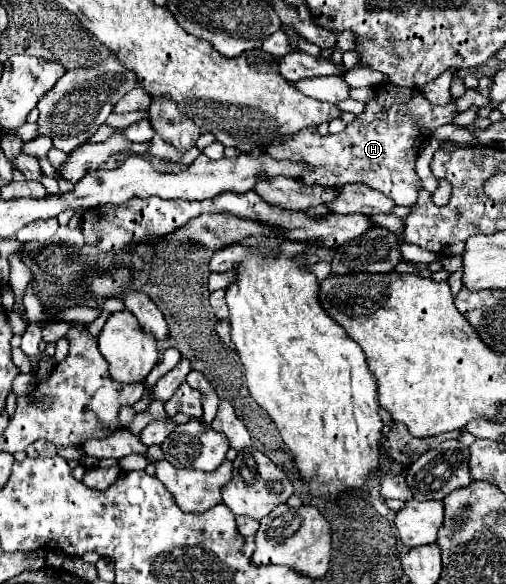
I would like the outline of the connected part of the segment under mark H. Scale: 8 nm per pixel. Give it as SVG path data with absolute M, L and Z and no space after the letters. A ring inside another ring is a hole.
M391 82L379 84L375 92L375 100L371 100L361 116L356 116L343 132L321 138L317 128L301 130L297 136L289 136L283 142L271 144L267 154L273 158L301 160L315 166L315 170L307 170L303 174L303 182L329 186L365 182L367 186L373 186L389 196L395 204L413 206L413 202L417 202L417 194L423 190L423 182L415 172L415 160L421 142L425 142L437 126L451 124L455 106L433 106L419 90L397 88Z

